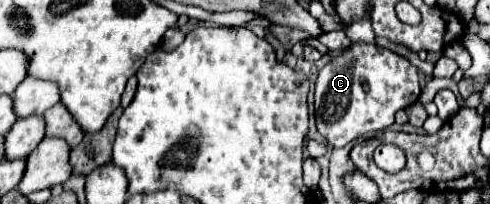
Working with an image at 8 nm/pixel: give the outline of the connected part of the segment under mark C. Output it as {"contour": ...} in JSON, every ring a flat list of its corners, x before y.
{"contour":[[352,43,348,51,320,69,314,91,316,127,330,145,344,147,356,137,390,127,394,113,412,105,418,95,418,69,408,59,378,45]]}

